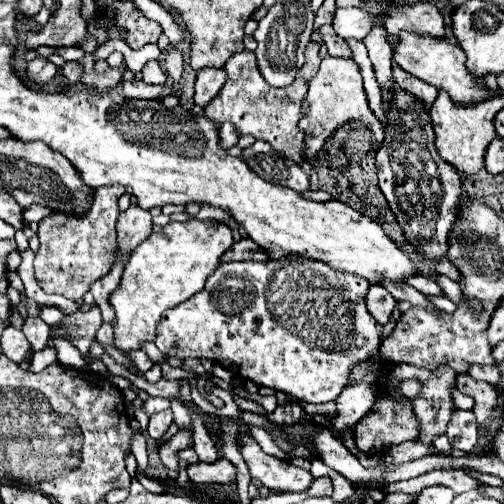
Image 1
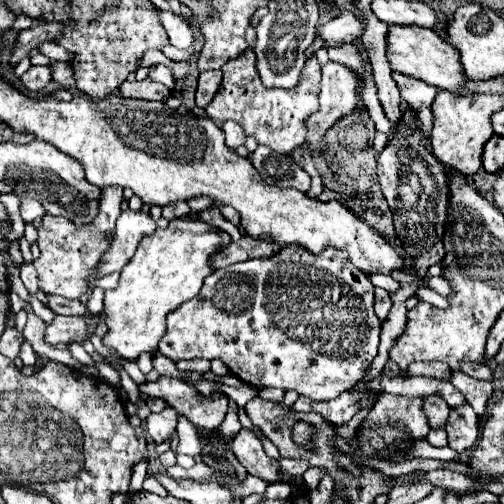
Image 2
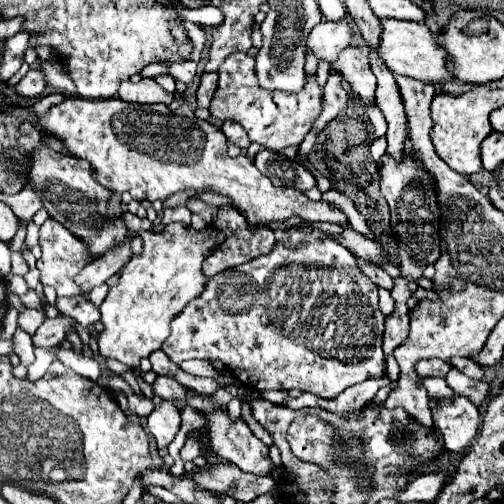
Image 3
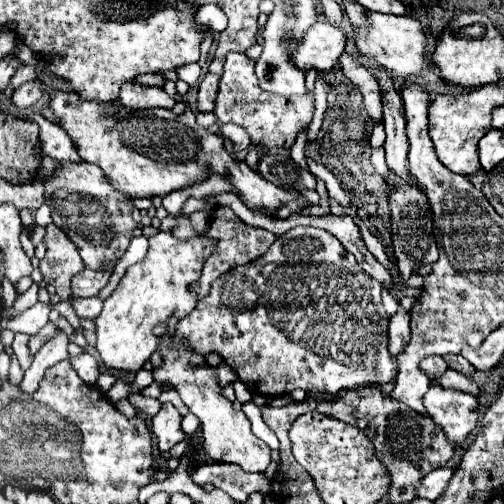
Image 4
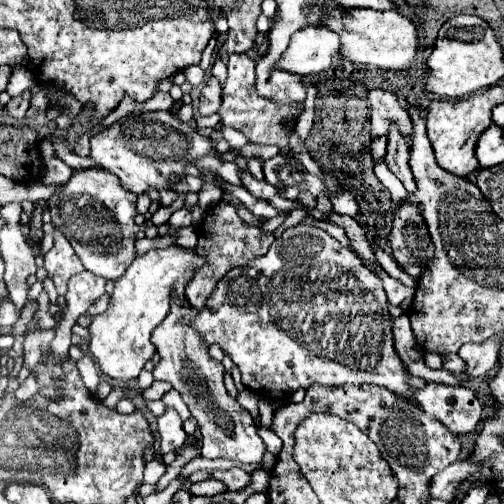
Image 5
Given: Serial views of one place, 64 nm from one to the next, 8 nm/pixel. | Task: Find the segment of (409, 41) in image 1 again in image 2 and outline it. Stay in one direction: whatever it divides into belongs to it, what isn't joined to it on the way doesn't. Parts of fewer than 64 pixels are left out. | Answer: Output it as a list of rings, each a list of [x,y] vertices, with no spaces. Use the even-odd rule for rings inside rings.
[[[392,24],[388,26],[388,46],[386,46],[386,58],[394,72],[402,72],[406,76],[418,78],[426,84],[450,90],[454,94],[462,94],[462,82],[464,74],[460,70],[460,56],[456,56],[456,48],[452,48],[444,38],[440,38],[434,30],[422,28],[422,26],[400,26]]]

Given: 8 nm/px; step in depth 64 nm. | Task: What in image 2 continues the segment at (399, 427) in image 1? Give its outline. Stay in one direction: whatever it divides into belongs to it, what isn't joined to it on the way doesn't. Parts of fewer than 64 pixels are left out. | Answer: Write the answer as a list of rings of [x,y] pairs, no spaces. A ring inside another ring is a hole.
[[[380,394],[374,408],[368,414],[368,420],[384,422],[384,420],[400,420],[406,428],[410,428],[414,438],[426,438],[430,432],[430,424],[426,414],[422,412],[422,398]]]

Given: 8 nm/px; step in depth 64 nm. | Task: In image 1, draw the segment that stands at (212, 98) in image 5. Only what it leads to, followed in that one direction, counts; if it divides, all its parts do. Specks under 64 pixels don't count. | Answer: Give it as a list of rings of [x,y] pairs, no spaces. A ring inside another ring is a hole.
[[[204,68],[204,70],[198,70],[194,102],[204,108],[218,94],[218,90],[224,86],[224,82],[226,82],[224,68]]]

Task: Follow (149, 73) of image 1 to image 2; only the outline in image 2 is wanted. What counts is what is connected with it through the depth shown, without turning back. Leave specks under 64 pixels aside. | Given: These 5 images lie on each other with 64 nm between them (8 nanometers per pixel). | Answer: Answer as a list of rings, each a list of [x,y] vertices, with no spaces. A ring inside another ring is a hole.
[[[152,66],[150,78],[154,82],[162,82],[168,90],[174,90],[174,86],[176,86],[176,80],[172,78],[172,74],[170,74],[170,70],[166,66]]]

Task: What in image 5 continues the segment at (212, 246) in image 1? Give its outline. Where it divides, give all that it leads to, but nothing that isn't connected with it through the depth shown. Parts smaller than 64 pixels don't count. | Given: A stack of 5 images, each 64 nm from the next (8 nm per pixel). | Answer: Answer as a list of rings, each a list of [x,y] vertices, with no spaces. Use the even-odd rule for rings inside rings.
[[[168,246],[162,250],[150,250],[136,258],[128,272],[114,282],[114,292],[106,312],[92,318],[88,326],[90,346],[88,352],[98,362],[100,372],[110,380],[130,382],[136,380],[144,364],[154,356],[156,346],[150,342],[152,330],[168,316],[170,292],[176,290],[184,298],[184,286],[192,278],[192,272],[204,264],[204,258],[194,250]]]

